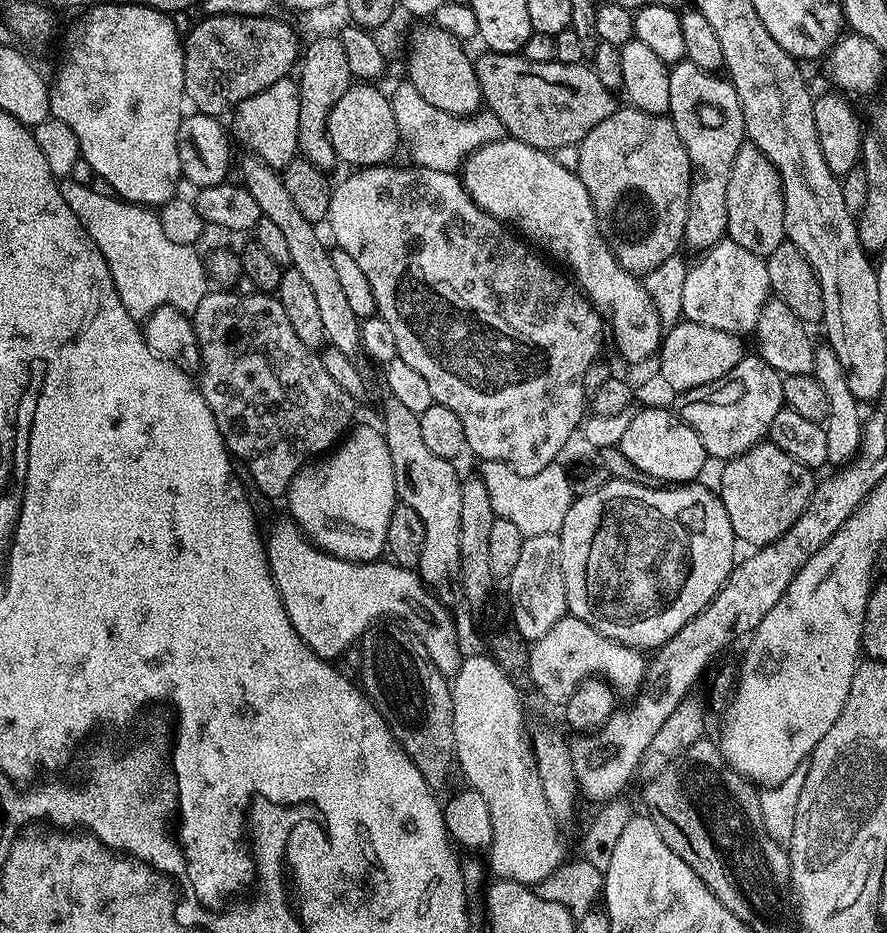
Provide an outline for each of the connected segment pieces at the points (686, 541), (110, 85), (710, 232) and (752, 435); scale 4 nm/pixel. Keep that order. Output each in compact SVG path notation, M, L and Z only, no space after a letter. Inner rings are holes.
M612 478L605 487L594 490L592 496L575 497L568 511L568 518L562 522L558 533L562 542L562 574L568 586L568 612L571 615L583 618L608 640L629 650L644 650L640 648L657 650L679 634L688 623L708 607L734 567L734 560L732 560L734 537L730 518L719 495L715 491L707 492L704 488L692 487L696 486L645 486Z
M153 8L151 12L136 12L136 16L144 20L136 32L88 32L88 24L79 23L73 27L64 48L64 65L57 70L56 81L50 84L48 107L55 119L65 120L74 130L83 163L88 163L119 199L141 206L163 206L177 195L176 179L182 176L176 135L182 119L180 103L186 100L184 49L182 36L180 40L163 11ZM88 52L96 52L104 64L88 64Z
M681 62L669 71L668 77L670 123L680 135L680 141L688 152L692 185L688 195L684 244L687 247L707 250L713 248L719 240L725 239L728 231L726 190L734 158L746 140L744 111L740 108L740 99L731 79L723 75L703 72L691 62Z
M741 359L738 367L731 374L715 384L691 388L683 393L680 404L679 419L688 424L702 438L702 446L707 450L709 457L717 456L720 462L727 462L734 456L740 456L754 445L761 443L769 435L774 418L785 407L784 386L781 377L769 370L759 359Z

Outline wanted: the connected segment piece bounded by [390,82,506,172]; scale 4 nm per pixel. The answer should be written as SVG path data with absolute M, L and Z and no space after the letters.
M411 82L403 83L398 85L393 92L390 92L390 99L392 109L394 110L394 118L400 127L401 137L408 138L408 135L412 135L412 140L416 143L416 160L420 168L429 168L430 170L438 170L439 172L456 172L463 165L469 154L486 144L495 143L505 135L505 128L497 116L491 114L485 114L485 116L476 114L471 118L451 116L448 112L443 112L434 106L430 106L430 102L426 102L422 98L422 94L418 94L418 90Z

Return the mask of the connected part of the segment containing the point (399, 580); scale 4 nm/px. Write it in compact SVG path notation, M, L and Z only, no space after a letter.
M288 518L278 521L269 536L267 533L266 551L268 566L272 569L272 579L276 581L276 588L280 591L284 609L294 630L304 639L307 648L321 660L339 661L339 656L352 643L353 647L364 633L373 627L374 622L383 621L385 618L399 618L417 634L428 625L430 617L426 611L426 605L430 597L416 589L416 584L412 581L413 573L409 569L397 568L391 562L339 560L337 556L330 556L324 549L317 548L304 535L300 525Z

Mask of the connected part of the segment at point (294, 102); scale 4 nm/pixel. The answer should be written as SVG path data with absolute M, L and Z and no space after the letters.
M285 78L274 82L268 89L235 106L237 138L263 164L269 164L275 170L286 169L298 156L299 105L300 86L295 79Z

